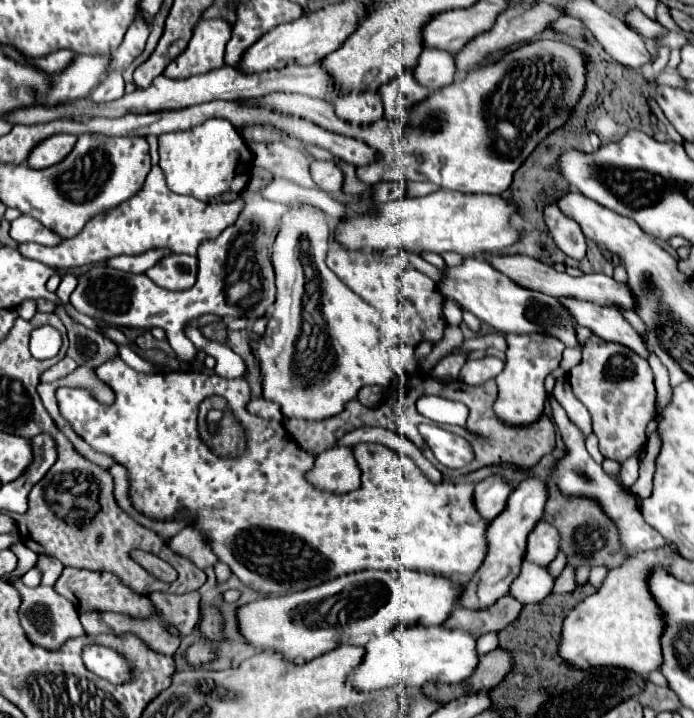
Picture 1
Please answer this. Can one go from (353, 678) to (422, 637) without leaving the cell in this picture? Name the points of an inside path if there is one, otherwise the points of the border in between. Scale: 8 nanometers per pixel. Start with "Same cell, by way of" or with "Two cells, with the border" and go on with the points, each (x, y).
Same cell, by way of (390, 657)

